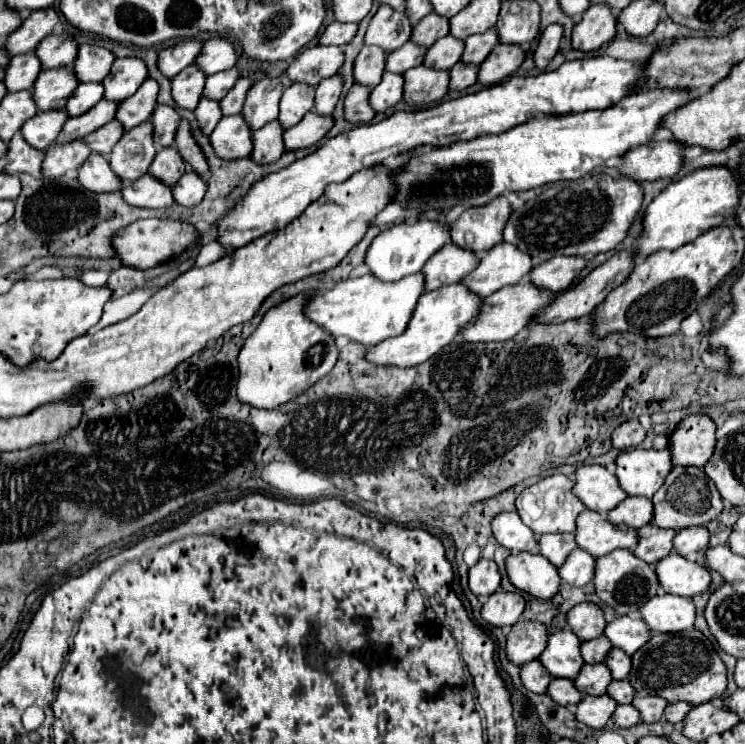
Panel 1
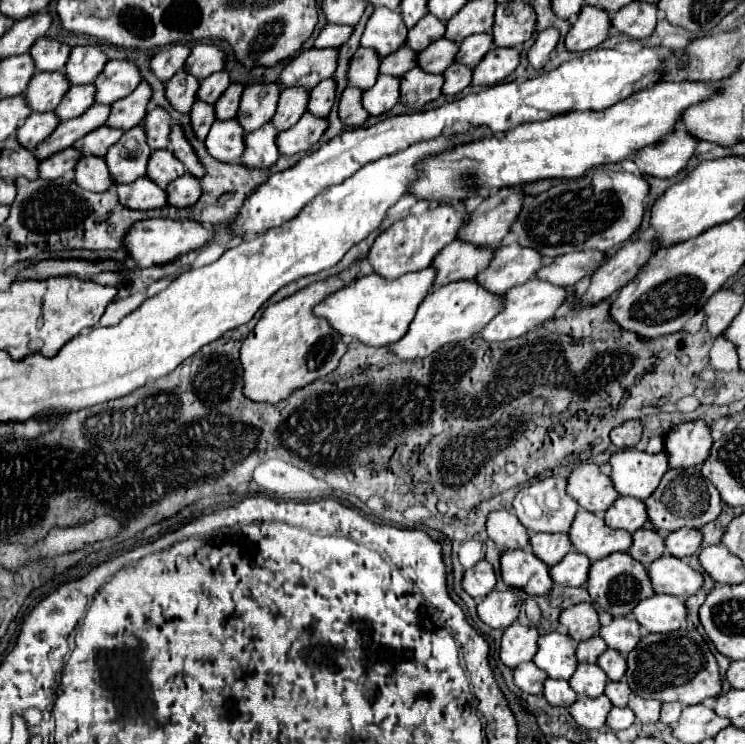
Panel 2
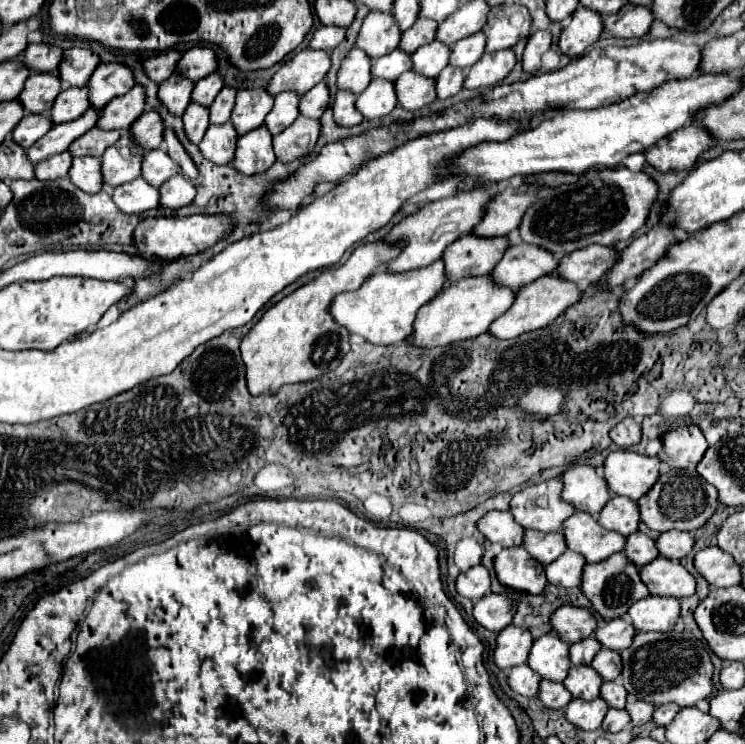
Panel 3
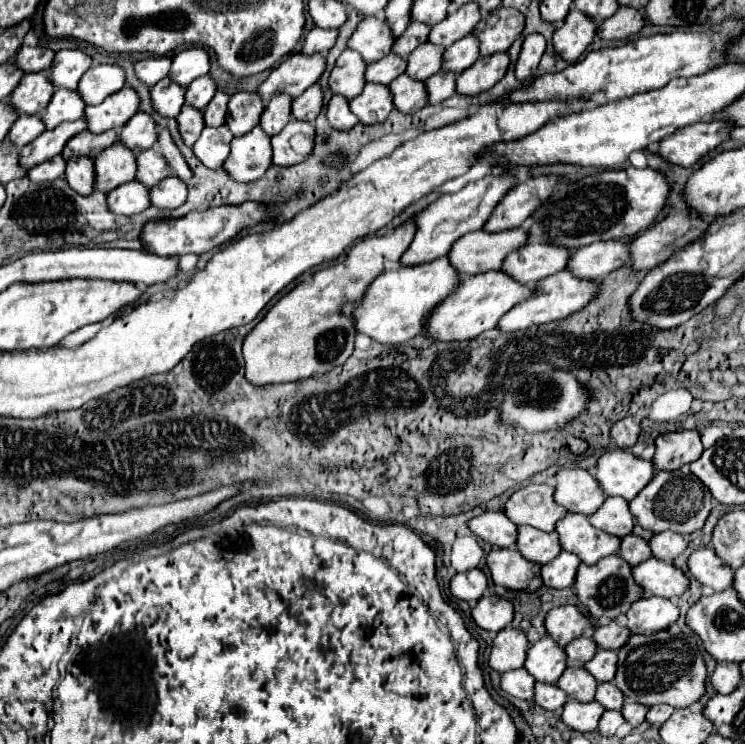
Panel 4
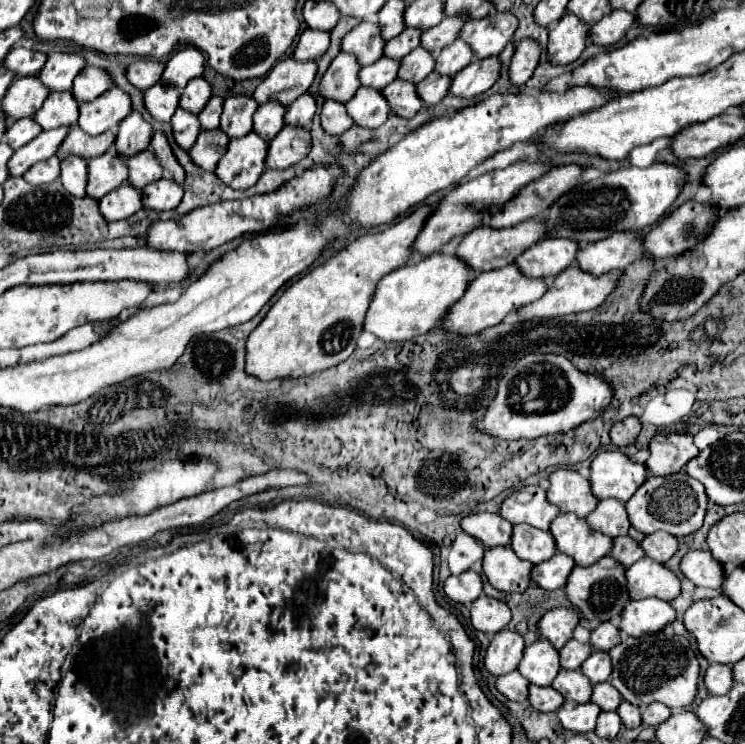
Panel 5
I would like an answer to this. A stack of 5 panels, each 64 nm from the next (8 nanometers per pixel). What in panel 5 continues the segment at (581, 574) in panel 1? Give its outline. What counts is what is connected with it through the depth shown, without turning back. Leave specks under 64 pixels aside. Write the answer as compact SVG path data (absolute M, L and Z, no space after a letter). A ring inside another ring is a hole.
M558 552L550 560L536 564L530 572L530 580L532 580L532 584L536 584L544 590L558 590L558 588L564 588L572 566L576 566L576 564L572 564L572 558Z

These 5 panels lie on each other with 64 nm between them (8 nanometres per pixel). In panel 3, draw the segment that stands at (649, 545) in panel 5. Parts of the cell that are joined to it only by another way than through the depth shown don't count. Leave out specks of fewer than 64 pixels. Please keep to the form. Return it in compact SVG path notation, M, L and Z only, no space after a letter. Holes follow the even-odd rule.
M662 532L656 538L656 550L660 556L666 556L668 560L680 560L686 556L694 546L694 538L688 532Z

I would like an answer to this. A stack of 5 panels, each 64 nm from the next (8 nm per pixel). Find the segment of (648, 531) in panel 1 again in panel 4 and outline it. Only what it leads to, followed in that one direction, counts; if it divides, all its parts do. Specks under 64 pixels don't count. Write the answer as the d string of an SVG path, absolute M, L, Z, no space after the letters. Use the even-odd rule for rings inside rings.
M628 534L622 538L620 542L620 548L616 552L622 560L626 560L630 566L636 566L644 560L648 560L652 556L652 552L648 552L648 542L634 536L634 534Z

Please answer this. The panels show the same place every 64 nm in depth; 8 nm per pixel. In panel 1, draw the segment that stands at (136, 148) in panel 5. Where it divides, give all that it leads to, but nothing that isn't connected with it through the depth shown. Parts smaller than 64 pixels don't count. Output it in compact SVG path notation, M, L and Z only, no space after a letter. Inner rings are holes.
M156 106L150 116L154 128L154 144L156 146L172 146L172 136L176 132L176 124L180 116L170 106Z

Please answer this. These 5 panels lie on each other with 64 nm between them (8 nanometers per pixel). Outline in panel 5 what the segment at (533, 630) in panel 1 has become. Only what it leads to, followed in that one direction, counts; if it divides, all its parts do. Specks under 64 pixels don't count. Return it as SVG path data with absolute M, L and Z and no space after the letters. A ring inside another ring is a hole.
M504 628L494 634L494 638L490 640L490 646L486 648L484 668L492 676L504 676L504 674L516 670L522 650L524 650L522 636L518 632Z

